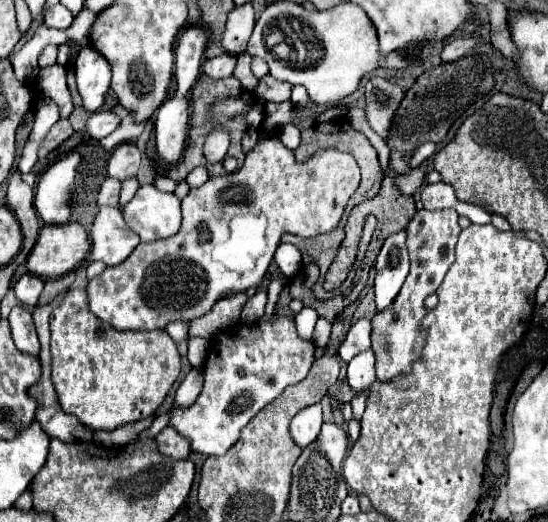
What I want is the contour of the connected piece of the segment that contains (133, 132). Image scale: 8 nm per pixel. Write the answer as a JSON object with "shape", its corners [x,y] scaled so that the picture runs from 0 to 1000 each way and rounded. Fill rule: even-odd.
{"shape":[[[232,218],[232,222],[224,226],[224,234],[221,234],[199,261],[192,261],[192,264],[181,268],[181,276],[184,276],[192,287],[203,291],[210,280],[217,280],[217,276],[224,276],[224,272],[243,272],[243,268],[261,253],[261,241],[265,241],[265,238],[257,238],[257,234],[239,234],[239,218]]]}

